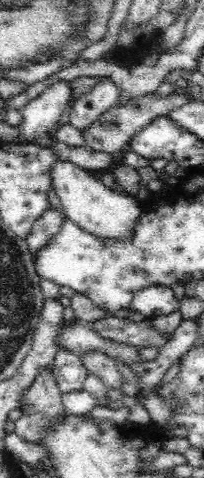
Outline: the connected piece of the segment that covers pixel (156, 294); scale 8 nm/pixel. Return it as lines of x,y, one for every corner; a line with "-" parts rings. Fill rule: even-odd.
156,283
142,287
132,298
129,308
146,318
156,319
178,311
179,299
174,296
170,287

